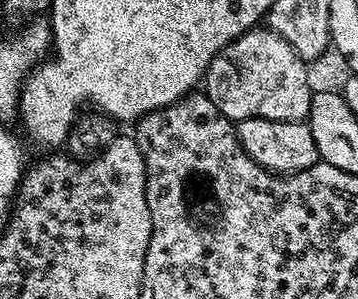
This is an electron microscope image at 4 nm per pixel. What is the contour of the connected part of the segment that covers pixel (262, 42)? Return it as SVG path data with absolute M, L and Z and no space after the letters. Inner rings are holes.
M255 28L248 34L240 35L237 42L229 42L222 49L221 57L226 58L226 71L223 72L222 78L226 82L220 83L215 90L212 90L212 94L215 99L224 103L221 107L222 115L235 124L240 120L248 120L249 118L288 120L289 122L300 122L309 119L311 90L308 86L307 63L303 62L296 51L287 49L285 51L286 63L282 66L282 54L276 47L270 46L269 40L274 46L281 47L283 45L280 35L271 34L269 29L266 28ZM241 46L242 74L238 71L237 58L238 48ZM254 50L258 50L259 74L254 71ZM241 78L243 84L246 85L242 90L242 94L246 98L238 98L237 88L230 83L238 82ZM258 78L266 85L260 87L259 90L254 87L258 82Z

